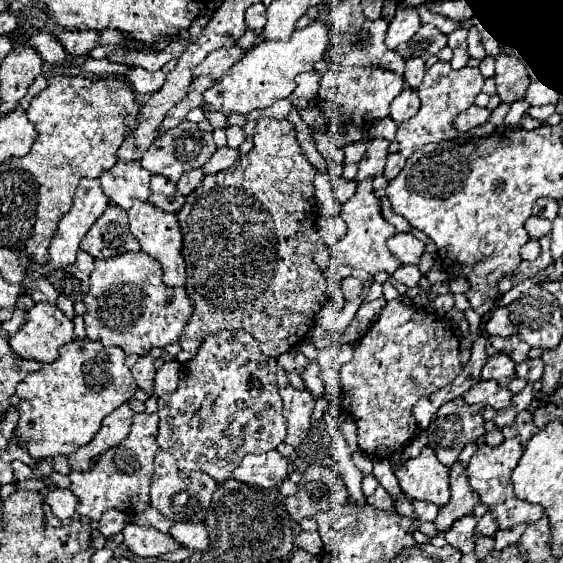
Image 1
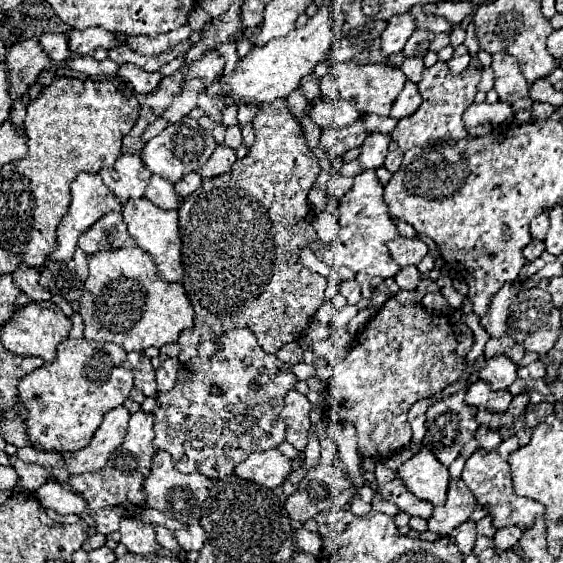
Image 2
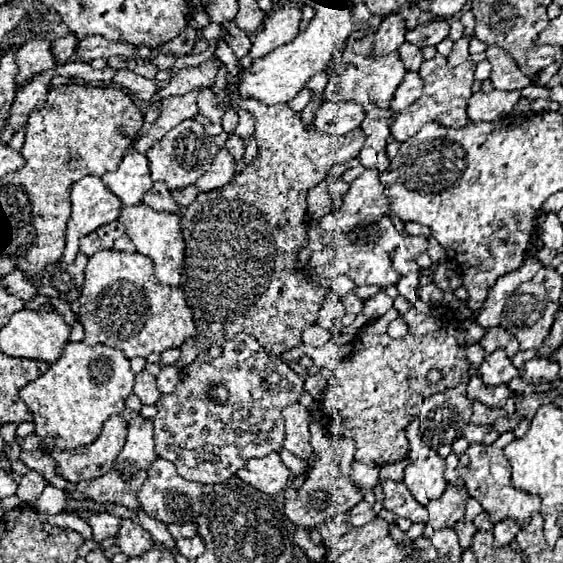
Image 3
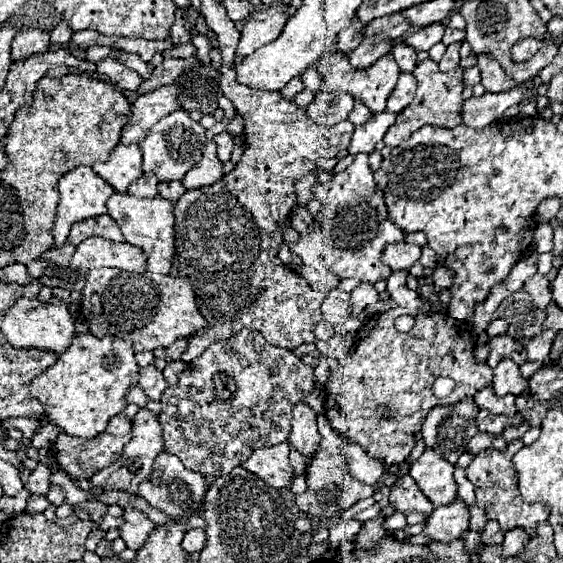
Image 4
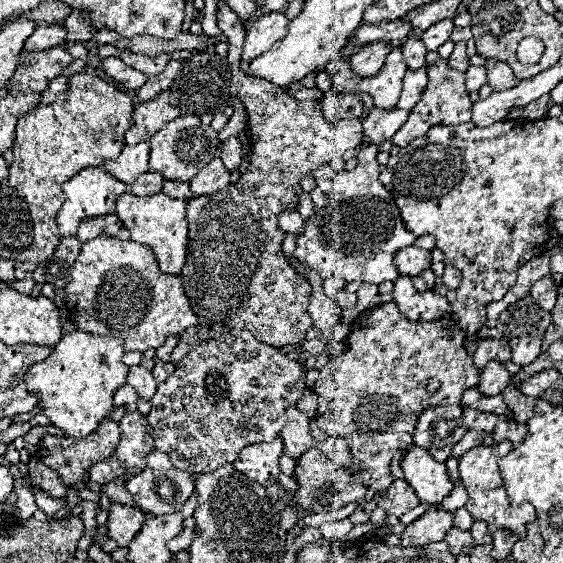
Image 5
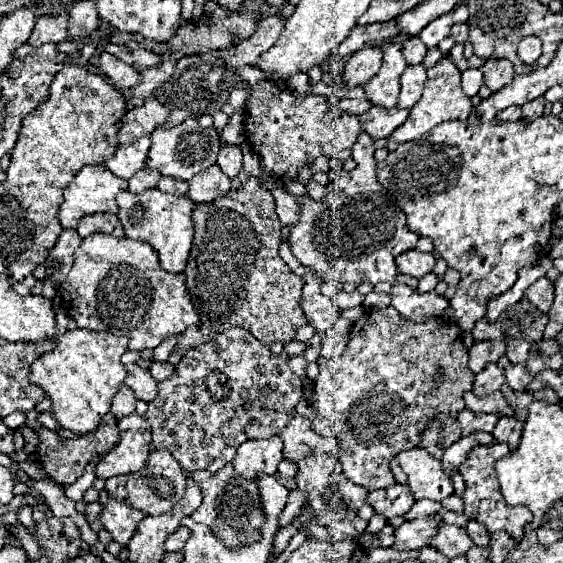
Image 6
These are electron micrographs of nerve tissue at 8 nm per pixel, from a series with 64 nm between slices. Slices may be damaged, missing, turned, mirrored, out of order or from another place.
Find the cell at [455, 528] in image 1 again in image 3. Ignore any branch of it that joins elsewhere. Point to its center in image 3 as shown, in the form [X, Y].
[465, 530]

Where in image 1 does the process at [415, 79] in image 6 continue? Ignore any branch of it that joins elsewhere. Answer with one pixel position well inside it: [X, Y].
[402, 109]

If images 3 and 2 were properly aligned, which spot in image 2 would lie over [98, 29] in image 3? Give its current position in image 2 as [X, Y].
[96, 22]

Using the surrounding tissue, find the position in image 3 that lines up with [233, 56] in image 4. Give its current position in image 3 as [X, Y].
[244, 64]

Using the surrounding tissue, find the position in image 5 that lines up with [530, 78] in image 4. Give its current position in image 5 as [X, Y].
[539, 79]

